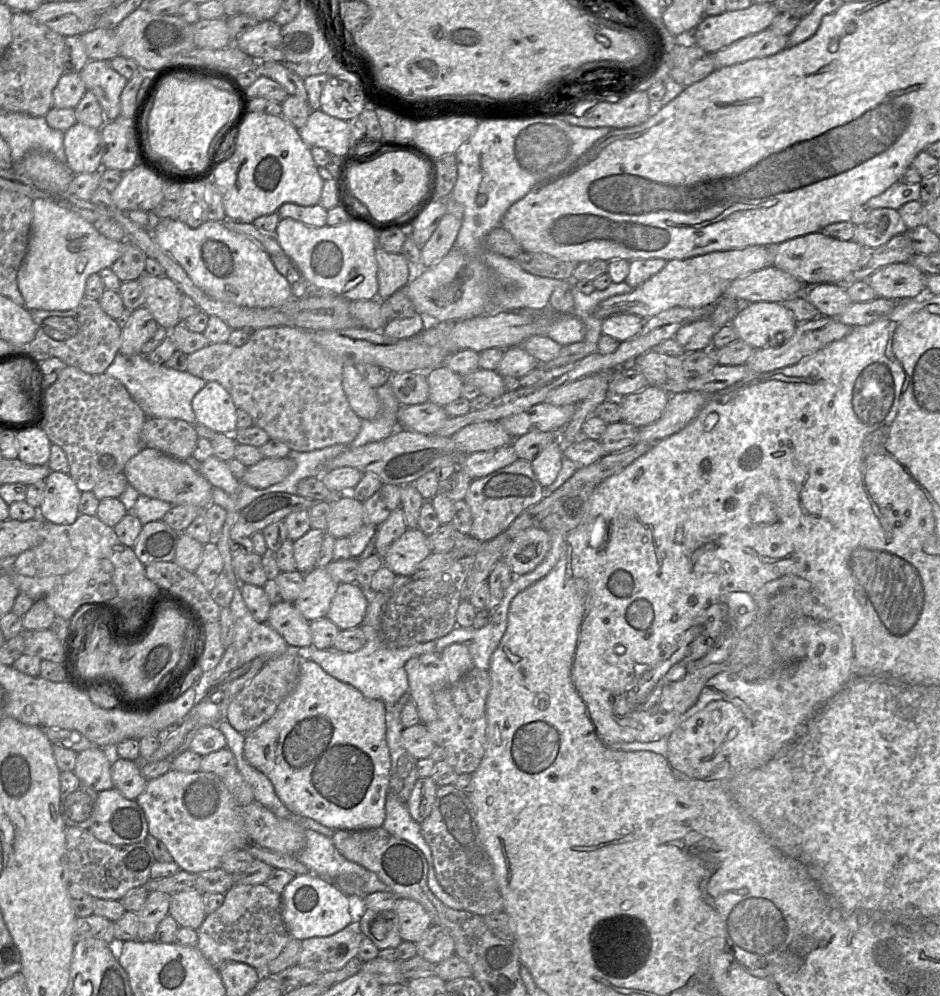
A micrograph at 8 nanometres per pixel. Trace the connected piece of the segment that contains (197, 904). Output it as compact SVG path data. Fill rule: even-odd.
M194 889L173 894L169 914L180 927L198 930L207 916L202 893Z

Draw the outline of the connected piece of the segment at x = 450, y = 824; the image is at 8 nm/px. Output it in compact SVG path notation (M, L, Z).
M453 784L439 786L430 815L420 824L432 851L436 877L441 887L464 906L464 910L485 916L502 912L504 902L494 877L493 866L479 836L469 796Z

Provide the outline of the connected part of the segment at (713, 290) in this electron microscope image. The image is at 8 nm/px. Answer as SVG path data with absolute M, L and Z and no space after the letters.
M752 245L688 259L669 260L658 273L630 292L601 301L594 310L594 317L604 320L616 314L629 314L645 320L674 307L698 308L715 304L731 282L754 271L773 266L774 257L773 247Z

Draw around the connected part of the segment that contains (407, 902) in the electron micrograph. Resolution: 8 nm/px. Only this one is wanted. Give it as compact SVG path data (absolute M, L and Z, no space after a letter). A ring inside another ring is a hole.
M397 899L394 911L399 918L402 940L417 943L432 925L429 913L418 902L411 899Z

